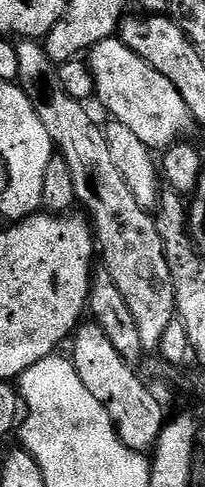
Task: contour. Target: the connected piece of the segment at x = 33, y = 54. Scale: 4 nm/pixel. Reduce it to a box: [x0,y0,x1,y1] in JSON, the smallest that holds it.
[16,39,177,351]

